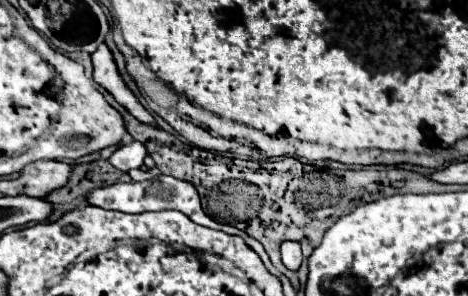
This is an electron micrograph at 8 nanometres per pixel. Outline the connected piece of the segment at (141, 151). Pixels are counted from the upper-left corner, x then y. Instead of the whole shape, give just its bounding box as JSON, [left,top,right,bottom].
[110,142,148,172]

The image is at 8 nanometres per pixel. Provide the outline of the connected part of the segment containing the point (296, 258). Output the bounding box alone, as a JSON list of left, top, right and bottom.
[282,240,302,270]

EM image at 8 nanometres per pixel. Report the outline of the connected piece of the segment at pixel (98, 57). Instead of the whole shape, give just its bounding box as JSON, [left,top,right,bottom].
[92,42,156,124]

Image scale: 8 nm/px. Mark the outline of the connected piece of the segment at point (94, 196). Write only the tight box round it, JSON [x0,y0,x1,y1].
[88,174,224,230]

